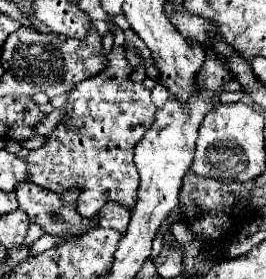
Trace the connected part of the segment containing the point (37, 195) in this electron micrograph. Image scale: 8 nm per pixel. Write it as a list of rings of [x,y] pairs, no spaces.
[[[24,182],[24,184],[18,184],[16,186],[16,196],[18,196],[18,204],[20,208],[30,216],[30,220],[38,222],[42,226],[44,232],[50,232],[50,234],[56,234],[56,236],[62,236],[66,234],[68,238],[76,238],[76,236],[82,236],[86,232],[86,218],[82,218],[74,206],[62,206],[60,202],[60,194],[56,192],[48,192],[36,184],[30,184],[30,182]]]

